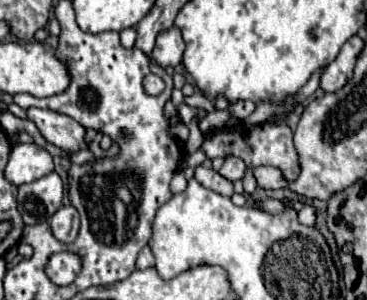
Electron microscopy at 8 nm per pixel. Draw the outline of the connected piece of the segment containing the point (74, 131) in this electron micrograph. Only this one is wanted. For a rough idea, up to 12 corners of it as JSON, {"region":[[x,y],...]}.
{"region":[[27,109],[41,135],[65,151],[87,147],[85,129],[51,109]]}

